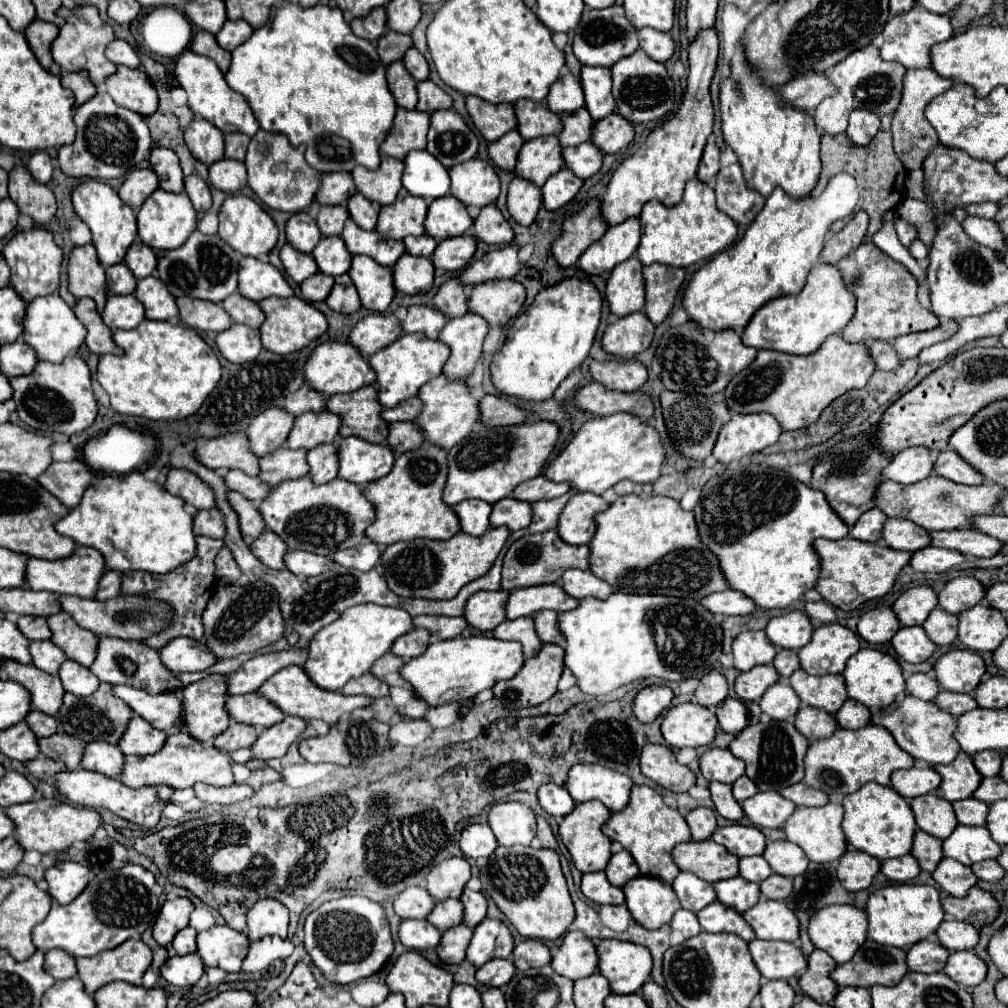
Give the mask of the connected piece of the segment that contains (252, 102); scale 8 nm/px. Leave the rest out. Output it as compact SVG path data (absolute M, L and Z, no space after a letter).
M295 2L273 6L267 24L257 28L245 44L233 50L225 80L235 92L245 96L263 130L285 134L293 146L305 144L305 160L313 168L321 168L319 172L351 172L355 166L379 168L379 146L391 130L397 104L387 88L385 66L379 60L377 48L351 32L337 6L303 8Z

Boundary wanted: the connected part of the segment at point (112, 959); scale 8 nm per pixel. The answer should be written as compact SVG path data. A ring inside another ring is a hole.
M127 940L111 952L101 952L99 956L77 960L77 970L85 990L95 994L99 988L115 980L125 980L139 986L151 960L153 954L149 946L145 946L141 940Z

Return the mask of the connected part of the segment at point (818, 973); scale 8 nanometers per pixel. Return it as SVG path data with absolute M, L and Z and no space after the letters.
M813 950L809 956L809 968L807 972L799 978L799 986L803 994L815 998L817 1002L831 1004L839 986L829 978L829 974L835 970L835 960L823 952L823 950Z

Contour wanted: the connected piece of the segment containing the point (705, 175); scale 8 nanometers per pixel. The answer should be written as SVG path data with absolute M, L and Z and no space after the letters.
M711 136L711 138L707 140L705 150L703 150L703 158L701 158L697 176L699 176L701 182L707 184L707 182L711 182L711 178L717 176L719 168L721 168L721 166L719 166L719 148L717 148L717 144L715 144L715 138Z

